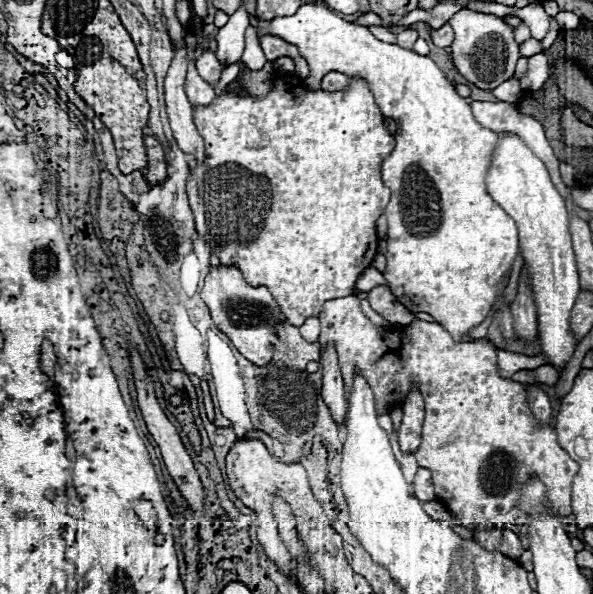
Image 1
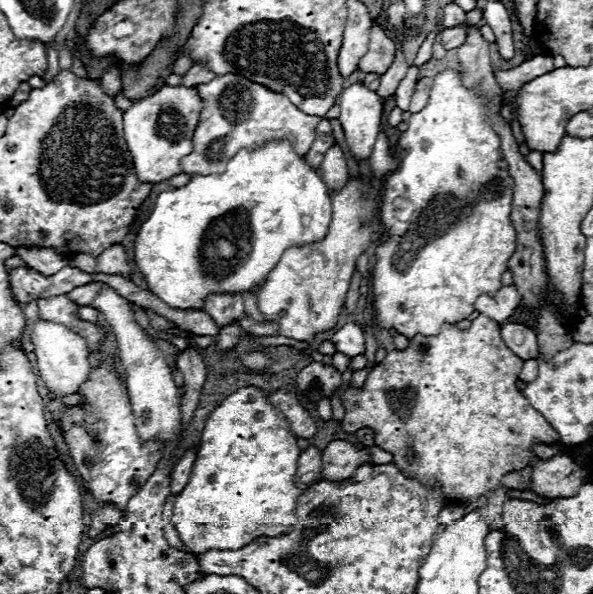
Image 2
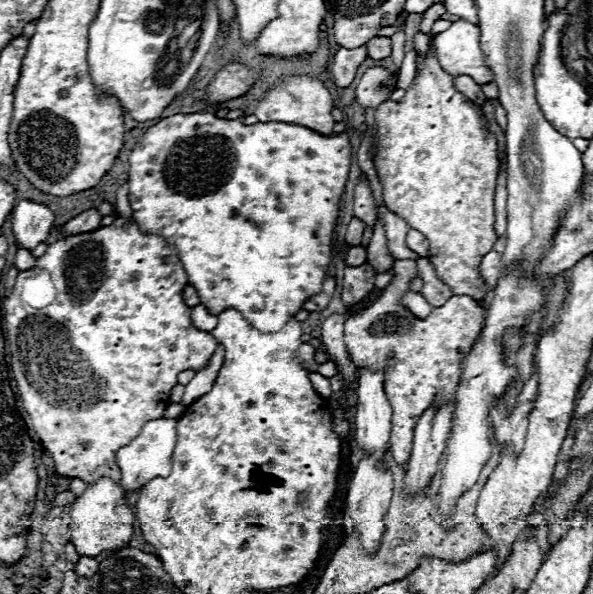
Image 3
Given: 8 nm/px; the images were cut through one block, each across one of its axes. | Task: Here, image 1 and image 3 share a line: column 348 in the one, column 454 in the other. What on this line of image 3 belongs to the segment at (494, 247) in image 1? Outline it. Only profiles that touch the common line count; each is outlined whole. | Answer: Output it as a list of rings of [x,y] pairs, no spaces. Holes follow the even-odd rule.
[[[456,20],[452,26],[432,40],[436,48],[436,58],[440,66],[452,76],[470,76],[478,80],[478,86],[494,80],[490,68],[484,66],[484,52],[480,46],[480,28],[466,22]]]

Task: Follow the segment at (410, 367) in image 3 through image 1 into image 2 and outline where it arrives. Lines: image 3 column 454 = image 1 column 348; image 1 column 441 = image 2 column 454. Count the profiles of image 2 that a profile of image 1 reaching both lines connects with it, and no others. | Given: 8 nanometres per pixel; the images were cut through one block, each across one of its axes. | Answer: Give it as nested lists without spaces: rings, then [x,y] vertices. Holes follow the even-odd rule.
[[[480,314],[472,320],[468,330],[460,330],[452,324],[442,324],[436,336],[414,336],[406,350],[392,350],[386,358],[374,366],[360,390],[346,386],[340,396],[344,406],[344,432],[356,432],[364,426],[374,430],[374,442],[384,452],[394,456],[394,464],[406,474],[420,480],[438,480],[446,500],[468,504],[478,496],[488,496],[488,506],[480,510],[480,516],[496,530],[504,528],[498,514],[502,502],[508,498],[506,488],[500,486],[504,474],[514,468],[524,468],[534,458],[530,446],[534,442],[550,444],[558,440],[558,434],[542,418],[538,410],[516,388],[518,374],[524,360],[512,354],[500,338],[498,322]]]

